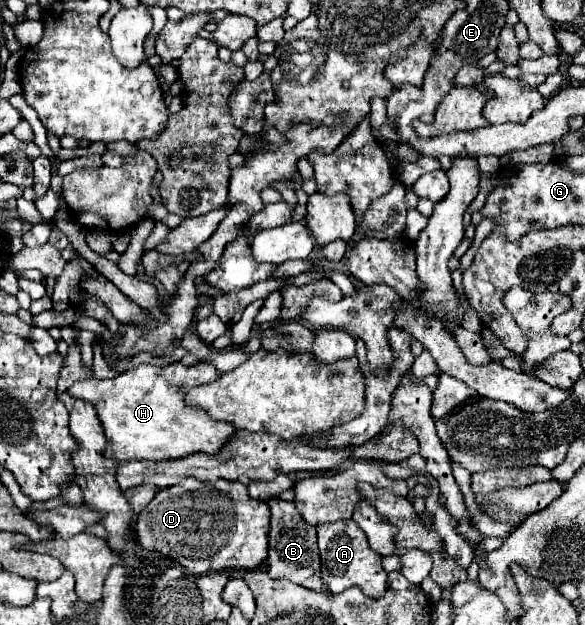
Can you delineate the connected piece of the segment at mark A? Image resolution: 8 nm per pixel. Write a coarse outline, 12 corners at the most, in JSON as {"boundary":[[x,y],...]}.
{"boundary":[[354,520],[318,526],[322,582],[338,594],[388,588]]}

